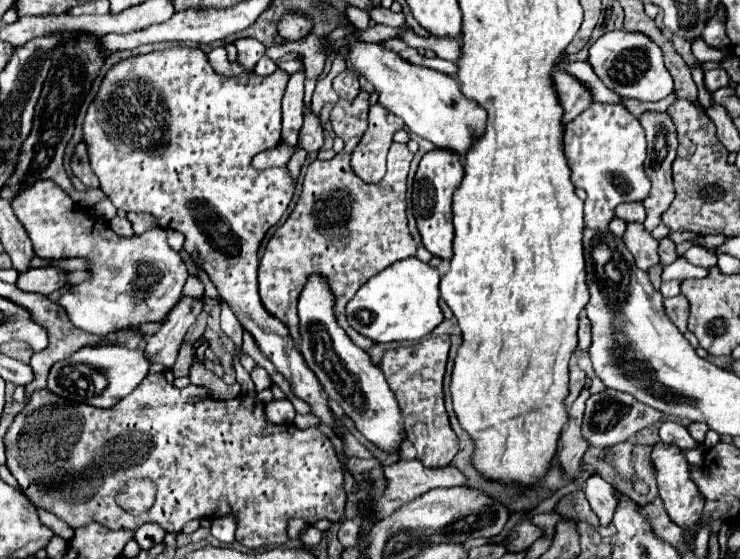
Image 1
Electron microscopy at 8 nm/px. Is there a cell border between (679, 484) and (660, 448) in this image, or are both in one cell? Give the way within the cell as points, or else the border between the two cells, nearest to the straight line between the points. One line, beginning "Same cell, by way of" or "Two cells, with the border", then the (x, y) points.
Same cell, by way of (681, 482)

